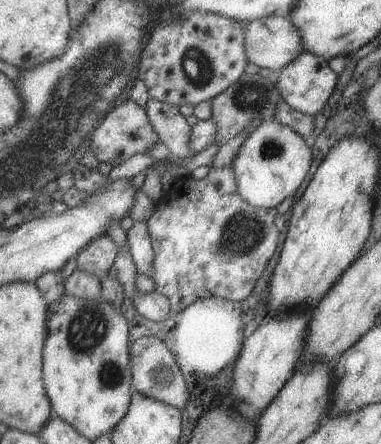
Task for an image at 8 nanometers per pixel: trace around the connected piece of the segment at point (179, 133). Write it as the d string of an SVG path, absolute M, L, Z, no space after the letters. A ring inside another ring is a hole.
M148 98L144 109L153 130L171 156L182 159L194 155L188 147L190 127L178 107Z

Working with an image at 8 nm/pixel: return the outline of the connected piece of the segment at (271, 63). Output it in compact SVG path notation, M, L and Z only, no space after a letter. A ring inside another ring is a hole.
M269 15L243 24L246 60L258 68L274 74L304 50L288 16Z

